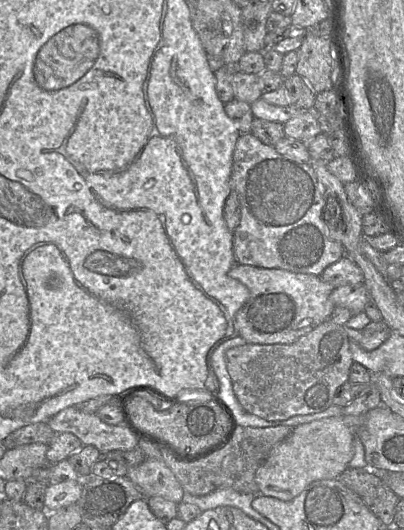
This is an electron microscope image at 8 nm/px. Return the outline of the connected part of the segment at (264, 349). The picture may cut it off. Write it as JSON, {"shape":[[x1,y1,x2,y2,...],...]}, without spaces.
{"shape":[[325,320,308,334,301,336,292,344,250,344,246,343,242,346,231,348,226,353,227,370,232,381,233,391,243,409,248,413,254,414,267,421,287,420,296,415,307,415,318,413,326,410,333,405,333,399,337,390,346,382,348,382,350,368,353,364,352,355,349,348,348,337,345,326,337,325,333,322]]}

